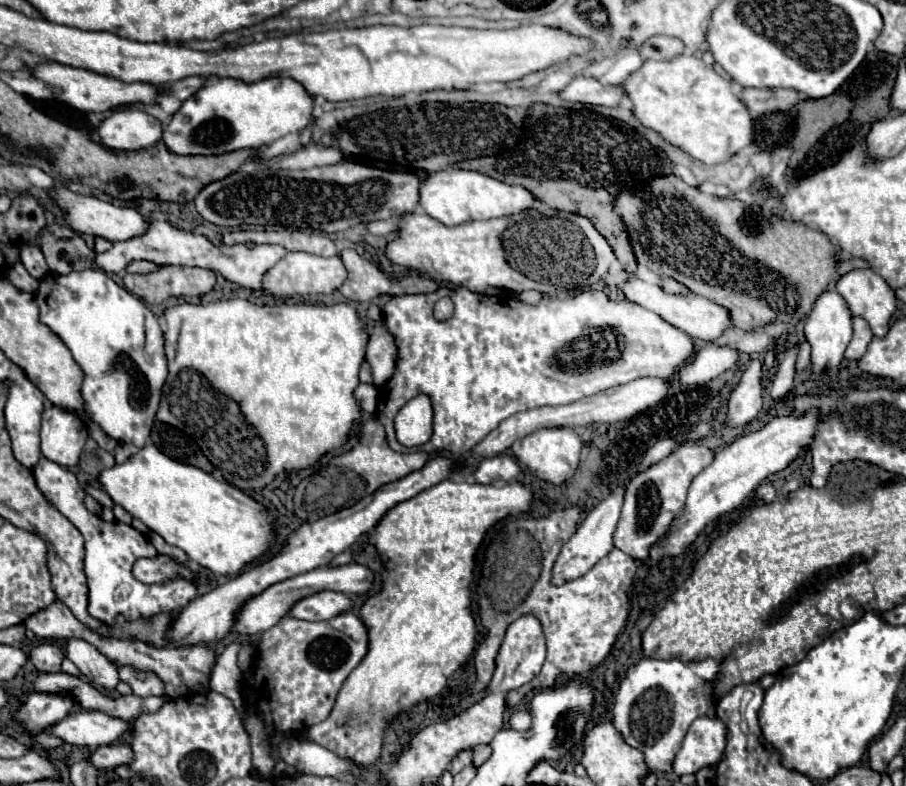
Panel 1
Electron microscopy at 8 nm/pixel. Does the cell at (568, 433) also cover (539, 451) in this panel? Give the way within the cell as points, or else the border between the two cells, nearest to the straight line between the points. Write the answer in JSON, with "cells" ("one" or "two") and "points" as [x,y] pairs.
{"cells":"one","points":[[541,447]]}

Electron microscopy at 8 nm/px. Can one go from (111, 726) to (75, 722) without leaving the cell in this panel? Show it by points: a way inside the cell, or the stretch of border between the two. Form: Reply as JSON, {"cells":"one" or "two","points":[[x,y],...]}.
{"cells":"one","points":[[103,733]]}

